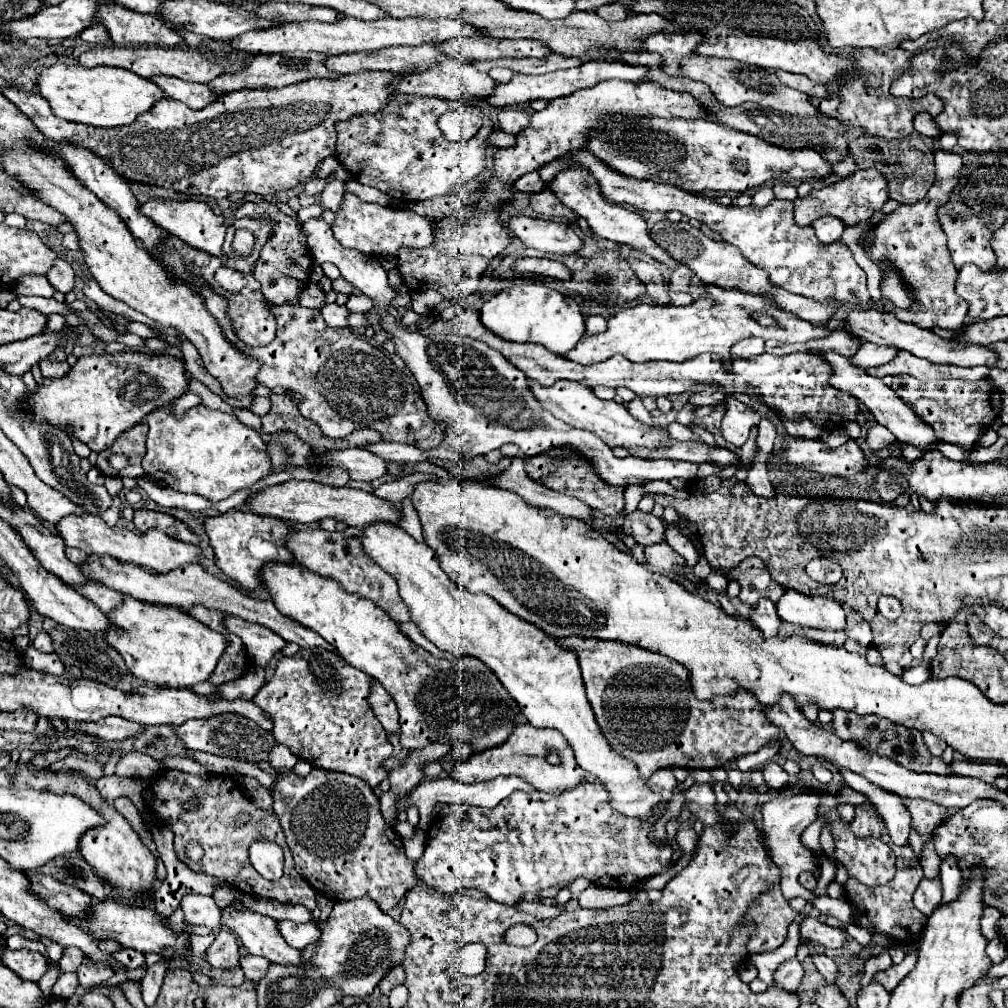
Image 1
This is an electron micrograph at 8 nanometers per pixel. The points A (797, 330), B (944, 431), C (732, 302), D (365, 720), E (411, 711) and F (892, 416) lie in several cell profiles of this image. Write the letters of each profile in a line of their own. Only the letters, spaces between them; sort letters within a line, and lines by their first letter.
A C
B
D
E
F

